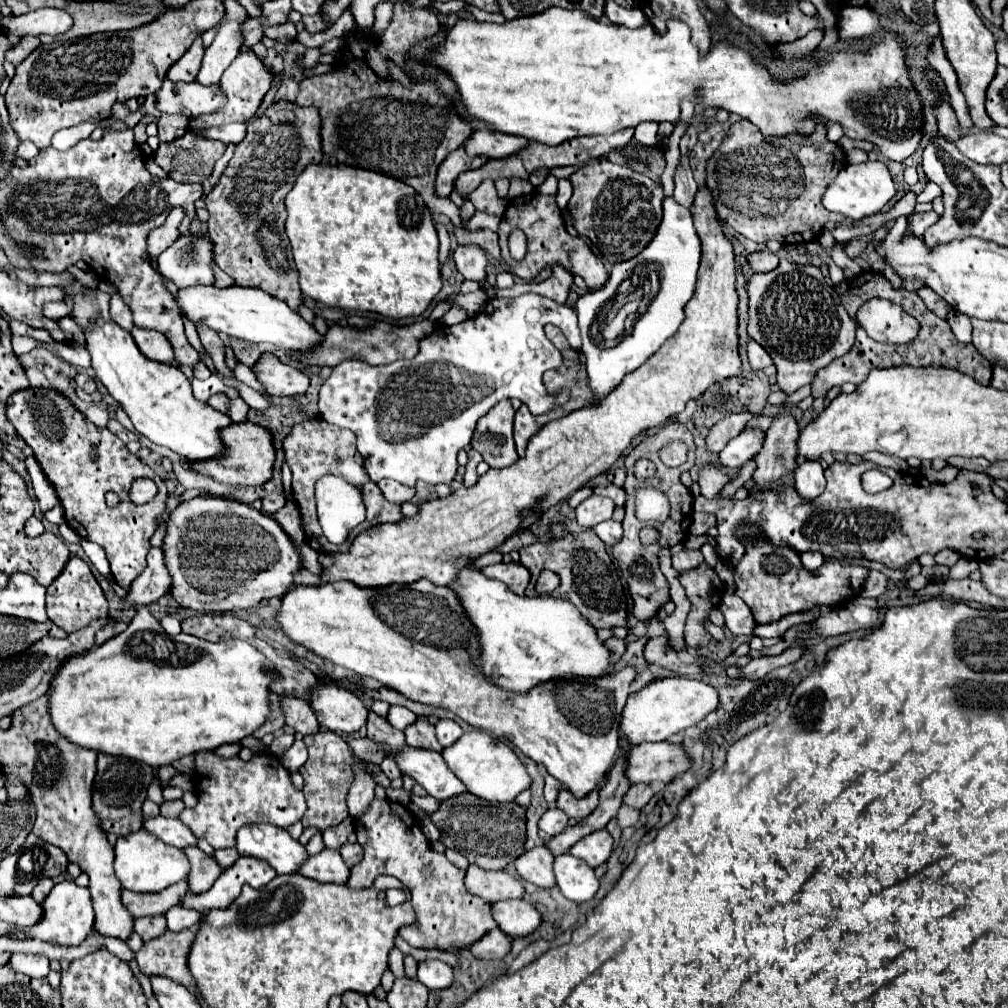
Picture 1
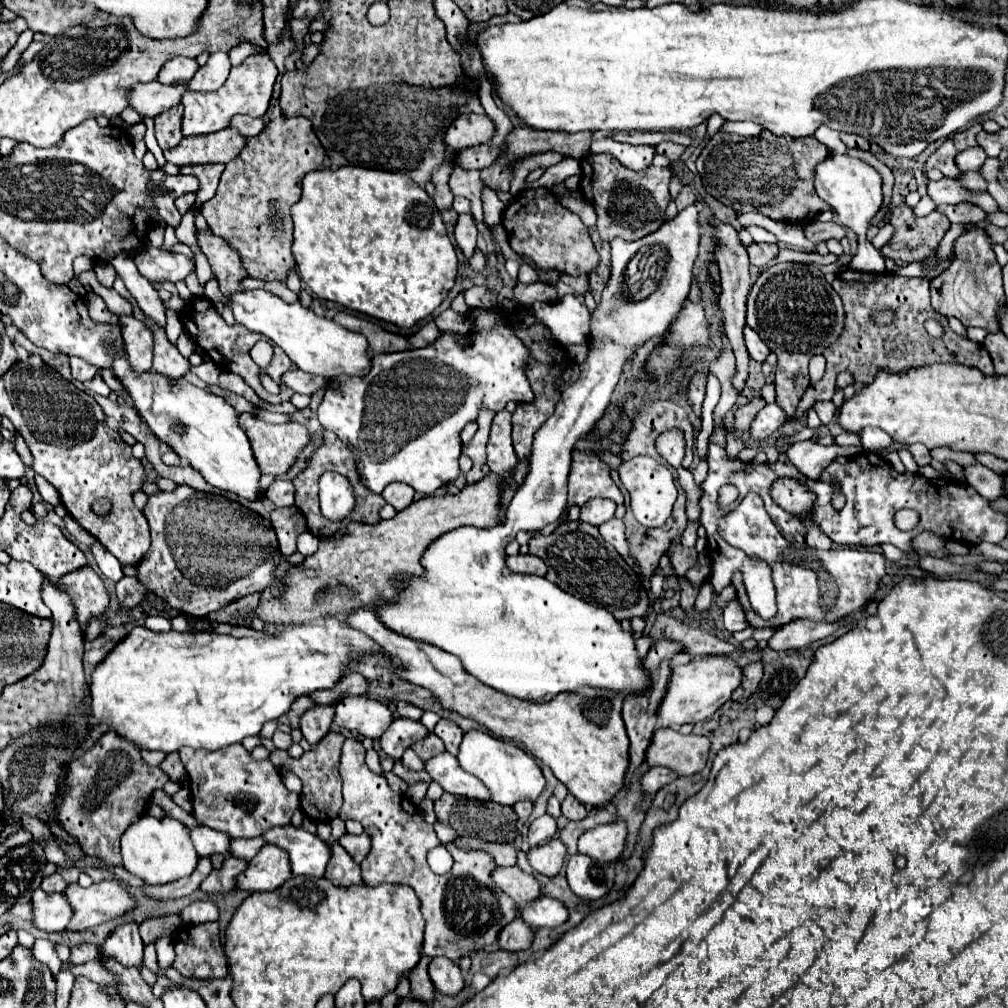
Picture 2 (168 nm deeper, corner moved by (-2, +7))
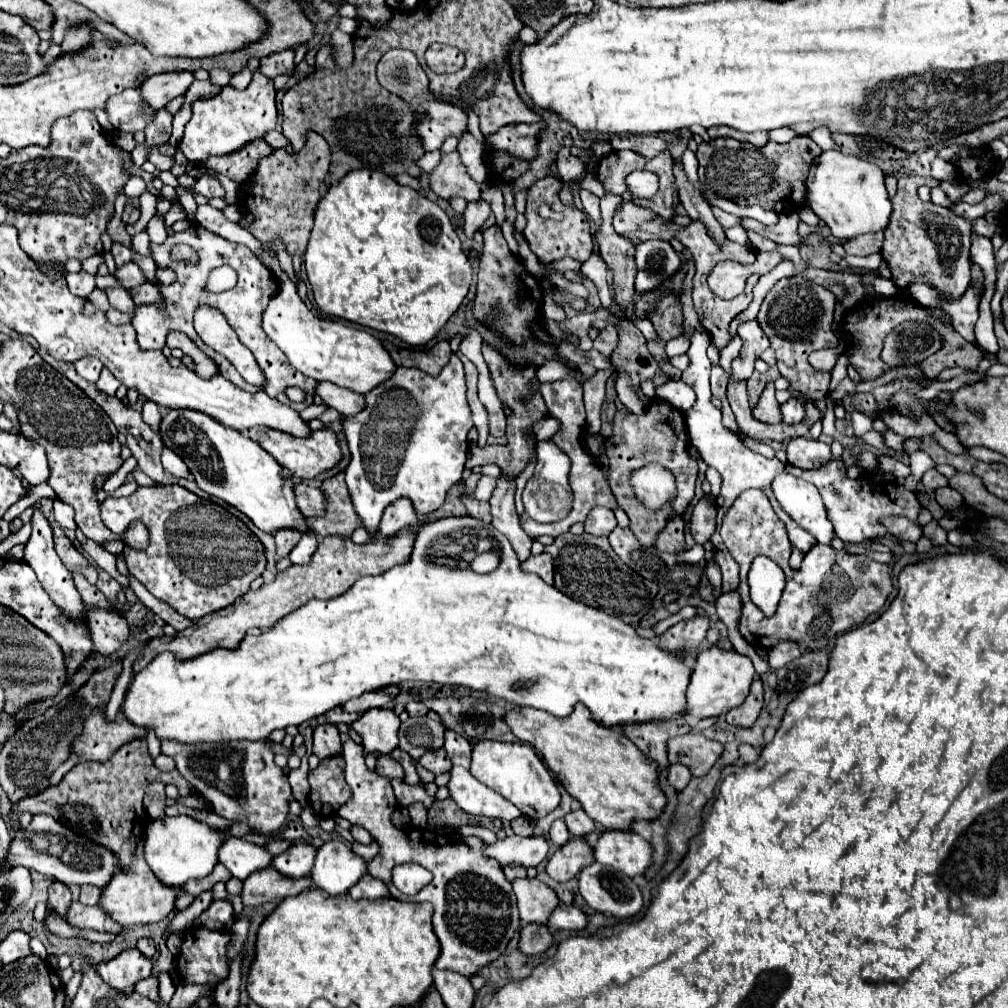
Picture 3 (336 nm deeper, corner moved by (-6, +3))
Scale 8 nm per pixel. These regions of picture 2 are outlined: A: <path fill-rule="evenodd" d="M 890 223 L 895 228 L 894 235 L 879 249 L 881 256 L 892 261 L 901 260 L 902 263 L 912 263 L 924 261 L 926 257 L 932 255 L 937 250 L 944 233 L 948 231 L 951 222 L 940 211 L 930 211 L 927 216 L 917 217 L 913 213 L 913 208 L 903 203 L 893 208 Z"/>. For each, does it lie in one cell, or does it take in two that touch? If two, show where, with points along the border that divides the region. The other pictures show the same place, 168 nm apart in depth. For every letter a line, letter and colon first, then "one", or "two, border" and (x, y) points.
A: one

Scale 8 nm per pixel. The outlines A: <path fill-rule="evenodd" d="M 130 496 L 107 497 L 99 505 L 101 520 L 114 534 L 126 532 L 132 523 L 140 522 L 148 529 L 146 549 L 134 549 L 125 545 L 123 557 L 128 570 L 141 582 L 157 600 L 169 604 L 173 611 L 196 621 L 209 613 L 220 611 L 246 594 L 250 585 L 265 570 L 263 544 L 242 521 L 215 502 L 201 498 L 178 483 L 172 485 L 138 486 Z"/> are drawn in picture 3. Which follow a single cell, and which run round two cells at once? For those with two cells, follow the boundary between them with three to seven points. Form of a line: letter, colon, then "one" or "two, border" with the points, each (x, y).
A: one

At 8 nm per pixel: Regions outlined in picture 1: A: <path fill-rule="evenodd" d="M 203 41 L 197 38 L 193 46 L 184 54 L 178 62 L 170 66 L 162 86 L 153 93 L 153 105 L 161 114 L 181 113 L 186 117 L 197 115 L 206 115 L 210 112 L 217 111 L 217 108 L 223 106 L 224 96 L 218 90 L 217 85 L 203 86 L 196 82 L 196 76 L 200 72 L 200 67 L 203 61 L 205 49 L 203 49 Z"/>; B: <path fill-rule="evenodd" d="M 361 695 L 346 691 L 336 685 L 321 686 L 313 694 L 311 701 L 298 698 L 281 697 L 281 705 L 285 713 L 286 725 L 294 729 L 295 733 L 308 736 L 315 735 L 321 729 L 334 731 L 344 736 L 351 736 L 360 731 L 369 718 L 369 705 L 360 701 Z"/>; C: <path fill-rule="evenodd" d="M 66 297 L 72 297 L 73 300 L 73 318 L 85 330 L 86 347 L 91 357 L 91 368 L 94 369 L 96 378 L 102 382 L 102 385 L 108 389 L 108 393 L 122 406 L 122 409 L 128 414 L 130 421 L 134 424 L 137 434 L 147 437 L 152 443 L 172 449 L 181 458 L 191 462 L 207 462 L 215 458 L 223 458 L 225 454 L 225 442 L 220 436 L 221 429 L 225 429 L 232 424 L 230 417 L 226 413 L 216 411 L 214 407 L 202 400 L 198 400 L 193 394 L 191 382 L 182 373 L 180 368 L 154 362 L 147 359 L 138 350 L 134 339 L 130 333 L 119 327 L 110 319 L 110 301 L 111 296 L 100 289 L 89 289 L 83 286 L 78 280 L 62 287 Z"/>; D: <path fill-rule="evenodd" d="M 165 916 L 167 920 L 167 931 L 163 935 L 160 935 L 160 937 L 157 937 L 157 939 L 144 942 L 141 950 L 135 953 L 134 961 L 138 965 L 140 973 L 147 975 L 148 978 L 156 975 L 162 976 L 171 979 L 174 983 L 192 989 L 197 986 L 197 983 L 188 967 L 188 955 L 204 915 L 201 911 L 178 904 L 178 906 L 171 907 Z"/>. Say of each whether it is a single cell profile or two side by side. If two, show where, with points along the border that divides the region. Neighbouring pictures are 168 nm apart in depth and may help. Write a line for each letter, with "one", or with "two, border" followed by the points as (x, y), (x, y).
A: two, border (166, 78), (173, 82), (195, 81)
B: two, border (310, 702), (309, 705), (322, 728)
C: one
D: two, border (199, 925), (197, 923), (178, 931), (167, 930)

